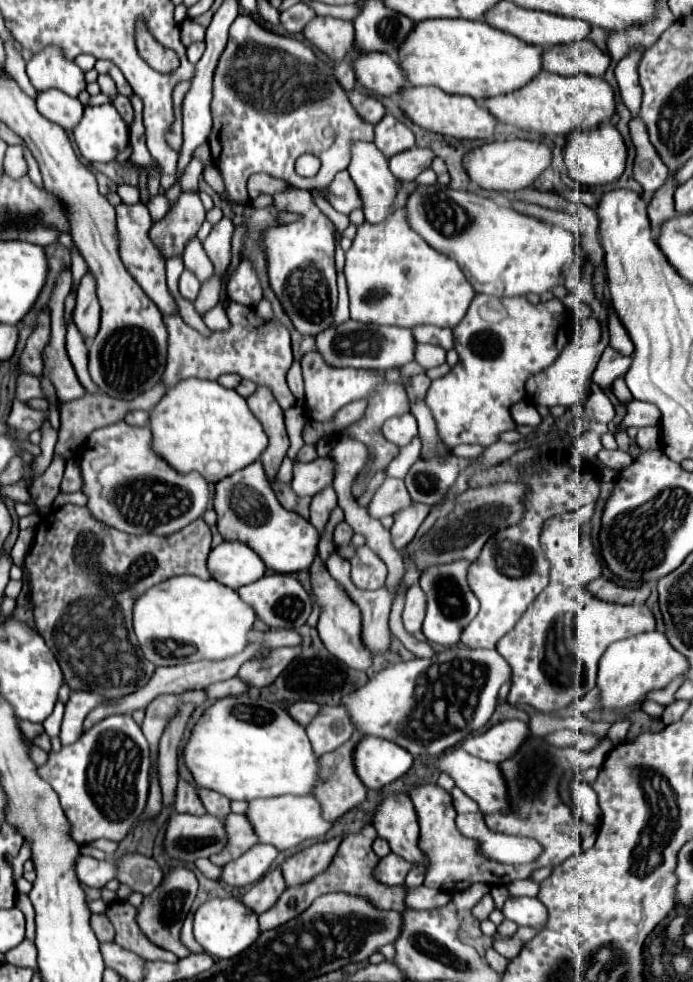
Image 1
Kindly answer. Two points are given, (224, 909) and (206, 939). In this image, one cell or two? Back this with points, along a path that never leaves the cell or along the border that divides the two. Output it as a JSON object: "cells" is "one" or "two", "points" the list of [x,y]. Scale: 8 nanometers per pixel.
{"cells":"one","points":[[225,933]]}

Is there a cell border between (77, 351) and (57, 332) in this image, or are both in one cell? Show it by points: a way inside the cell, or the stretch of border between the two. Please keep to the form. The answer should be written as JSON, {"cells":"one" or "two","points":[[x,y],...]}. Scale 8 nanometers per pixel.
{"cells":"two","points":[[67,327],[65,348],[71,364],[74,366],[74,371],[87,393]]}

